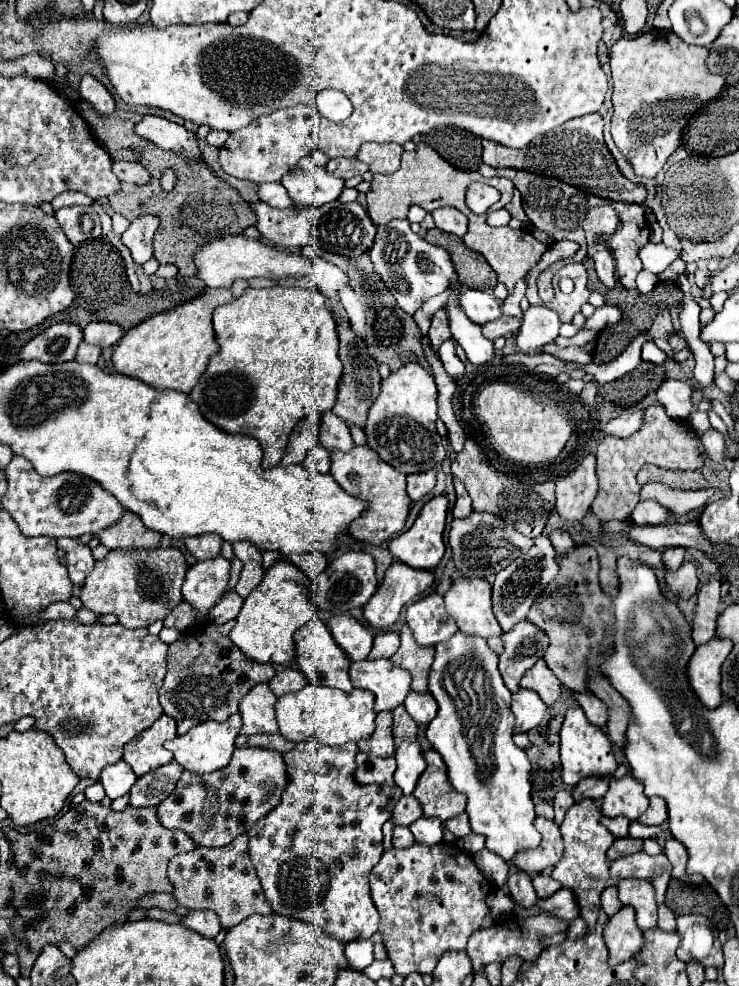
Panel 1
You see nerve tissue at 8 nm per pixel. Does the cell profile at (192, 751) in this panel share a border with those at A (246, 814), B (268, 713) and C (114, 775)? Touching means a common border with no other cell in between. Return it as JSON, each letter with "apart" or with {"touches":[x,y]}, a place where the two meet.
{"A":{"touches":[211,771]},"B":{"touches":[241,722]},"C":"apart"}

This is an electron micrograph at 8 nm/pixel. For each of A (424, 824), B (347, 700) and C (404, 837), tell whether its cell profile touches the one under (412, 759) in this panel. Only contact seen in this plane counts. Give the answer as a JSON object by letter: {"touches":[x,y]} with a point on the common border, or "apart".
{"A":"apart","B":"apart","C":"apart"}

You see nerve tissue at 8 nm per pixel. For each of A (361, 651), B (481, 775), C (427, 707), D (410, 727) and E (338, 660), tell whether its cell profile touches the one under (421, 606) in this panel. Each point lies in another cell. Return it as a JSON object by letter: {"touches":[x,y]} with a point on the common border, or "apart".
{"A":"apart","B":{"touches":[446,641]},"C":"apart","D":"apart","E":"apart"}

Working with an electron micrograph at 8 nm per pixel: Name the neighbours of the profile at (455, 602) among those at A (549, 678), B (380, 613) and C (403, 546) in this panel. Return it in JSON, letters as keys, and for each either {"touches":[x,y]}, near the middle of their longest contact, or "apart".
{"A":"apart","B":"apart","C":"apart"}

